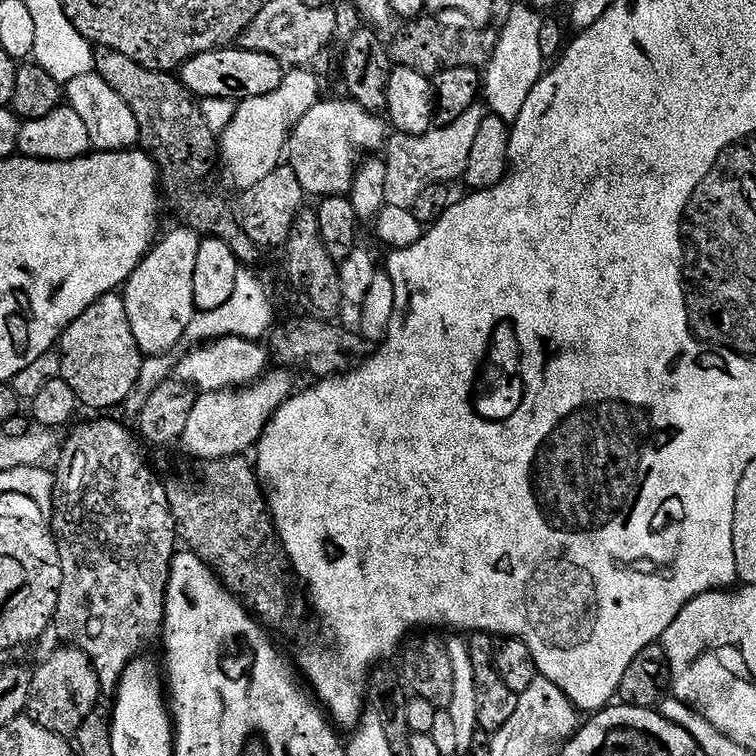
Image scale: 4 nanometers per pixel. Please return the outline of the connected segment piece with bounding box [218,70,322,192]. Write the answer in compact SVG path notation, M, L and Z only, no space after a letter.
M312 70L285 71L284 81L278 90L237 103L230 126L226 126L226 130L218 136L218 156L236 190L250 190L250 186L262 182L262 178L274 174L274 170L281 167L286 156L289 133L302 116L322 100L320 84L315 74L308 71Z

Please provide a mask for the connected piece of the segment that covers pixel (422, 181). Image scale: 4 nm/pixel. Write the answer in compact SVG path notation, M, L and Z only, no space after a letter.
M477 102L470 110L466 110L466 114L462 114L462 118L449 124L433 126L429 132L421 136L407 136L401 132L389 135L386 143L388 161L385 159L382 164L385 204L412 208L418 194L422 194L426 186L448 184L453 182L452 180L459 181L470 162L470 149L474 146L485 114L485 105Z

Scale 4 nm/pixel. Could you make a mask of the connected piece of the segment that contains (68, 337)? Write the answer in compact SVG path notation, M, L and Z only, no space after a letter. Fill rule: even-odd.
M107 292L95 300L58 341L60 379L70 382L81 405L88 408L116 408L132 398L145 357L134 342L123 295Z

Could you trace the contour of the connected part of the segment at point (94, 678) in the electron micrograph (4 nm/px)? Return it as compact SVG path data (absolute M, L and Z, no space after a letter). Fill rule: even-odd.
M67 646L57 647L57 652L32 673L32 693L28 699L27 715L38 726L68 738L86 722L89 714L101 703L102 693L98 674L82 650Z

